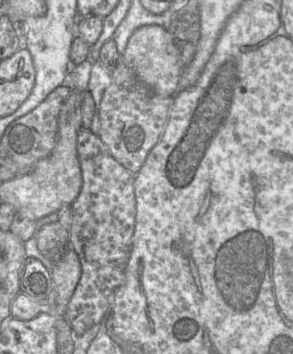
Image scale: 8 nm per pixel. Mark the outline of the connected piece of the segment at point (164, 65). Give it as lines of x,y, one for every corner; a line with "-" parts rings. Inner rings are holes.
149,24
137,28
129,38
121,58
133,70
137,78
157,95
168,97
176,94
182,66
171,43
170,36
164,27

